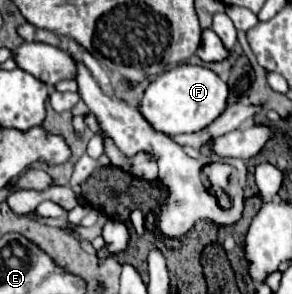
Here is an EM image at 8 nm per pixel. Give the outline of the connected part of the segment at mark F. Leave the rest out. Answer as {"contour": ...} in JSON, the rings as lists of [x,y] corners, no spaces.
{"contour":[[[183,64],[163,72],[147,86],[143,100],[139,104],[139,112],[155,132],[167,136],[175,136],[183,132],[199,132],[225,110],[227,96],[229,96],[227,84],[213,70],[203,66]]]}

